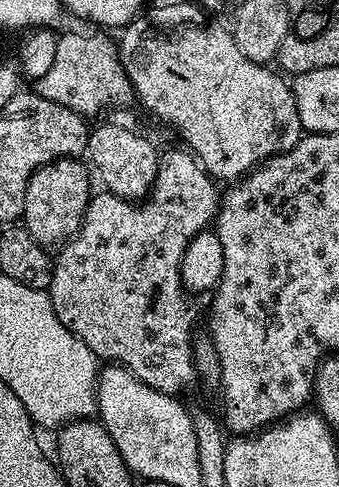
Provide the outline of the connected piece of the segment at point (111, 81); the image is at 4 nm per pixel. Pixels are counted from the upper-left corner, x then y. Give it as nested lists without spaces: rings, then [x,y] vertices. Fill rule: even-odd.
[[[78,33],[61,34],[61,43],[55,47],[55,58],[48,73],[41,77],[36,92],[49,101],[58,101],[83,119],[91,119],[97,113],[110,109],[113,105],[126,105],[135,100],[136,94],[126,72],[126,66],[118,57],[118,47],[113,40],[94,33],[91,37],[81,37]]]

